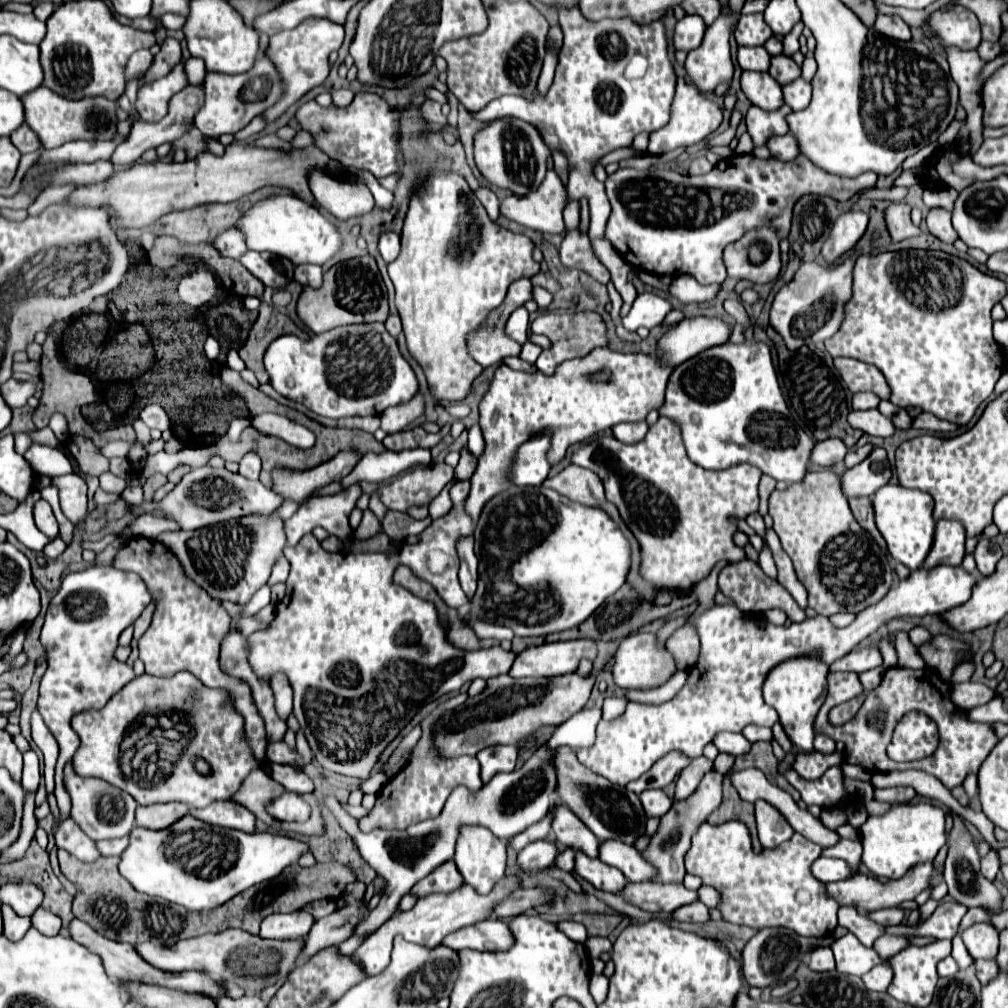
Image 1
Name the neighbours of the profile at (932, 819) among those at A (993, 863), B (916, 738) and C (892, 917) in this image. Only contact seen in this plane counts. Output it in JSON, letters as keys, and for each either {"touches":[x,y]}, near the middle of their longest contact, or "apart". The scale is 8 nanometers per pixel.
{"A":"apart","B":"apart","C":"apart"}

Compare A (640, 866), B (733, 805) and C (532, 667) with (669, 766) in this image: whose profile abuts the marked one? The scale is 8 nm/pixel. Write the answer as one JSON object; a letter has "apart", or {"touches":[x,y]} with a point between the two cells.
{"A":"apart","B":"apart","C":"apart"}

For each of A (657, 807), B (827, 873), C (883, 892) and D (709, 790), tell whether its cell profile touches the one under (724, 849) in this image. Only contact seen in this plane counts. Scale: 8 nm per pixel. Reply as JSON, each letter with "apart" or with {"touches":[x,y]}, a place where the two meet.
{"A":"apart","B":{"touches":[813,873]},"C":{"touches":[830,896]},"D":{"touches":[690,846]}}

